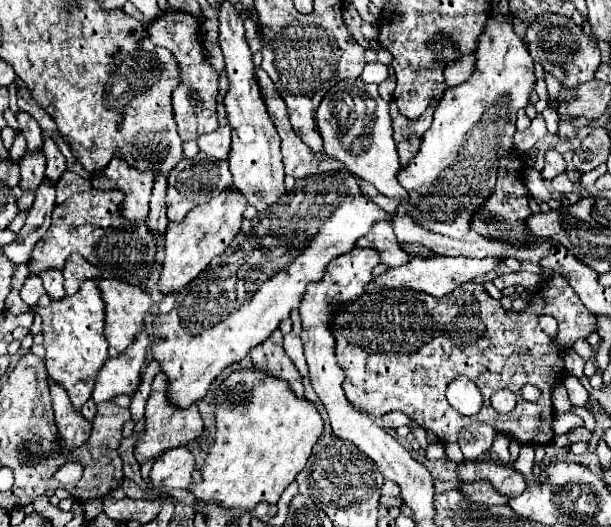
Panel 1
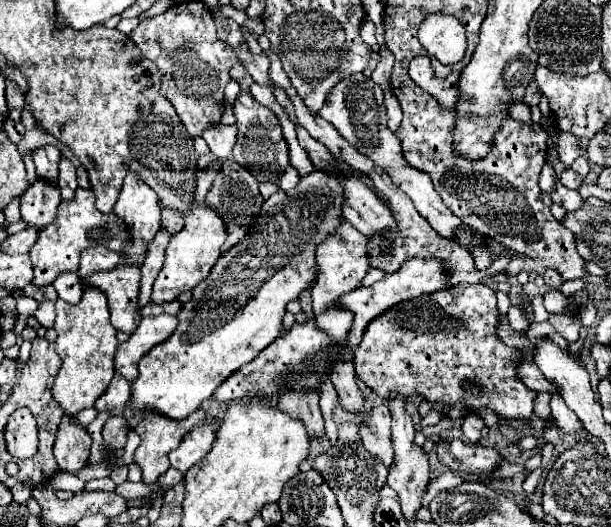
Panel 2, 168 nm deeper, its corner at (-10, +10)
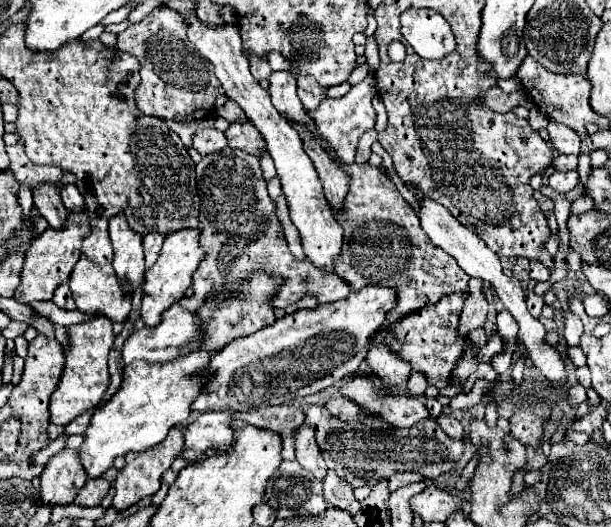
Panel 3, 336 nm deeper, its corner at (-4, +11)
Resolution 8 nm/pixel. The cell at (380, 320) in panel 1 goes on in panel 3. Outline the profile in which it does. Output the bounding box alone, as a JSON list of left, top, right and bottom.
[368,292,468,388]

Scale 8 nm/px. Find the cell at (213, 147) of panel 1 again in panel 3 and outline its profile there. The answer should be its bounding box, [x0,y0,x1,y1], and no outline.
[192,128,226,156]

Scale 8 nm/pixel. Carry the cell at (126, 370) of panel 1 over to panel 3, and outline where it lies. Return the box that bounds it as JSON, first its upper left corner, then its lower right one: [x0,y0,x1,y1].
[122,304,202,366]

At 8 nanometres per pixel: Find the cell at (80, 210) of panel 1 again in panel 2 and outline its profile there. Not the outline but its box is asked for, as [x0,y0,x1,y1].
[30,189,128,287]

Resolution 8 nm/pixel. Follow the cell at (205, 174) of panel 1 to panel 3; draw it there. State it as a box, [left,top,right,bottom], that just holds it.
[144,232,166,268]

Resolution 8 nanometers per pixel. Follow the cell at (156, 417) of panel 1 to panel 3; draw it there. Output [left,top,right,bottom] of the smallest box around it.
[112,426,182,510]

